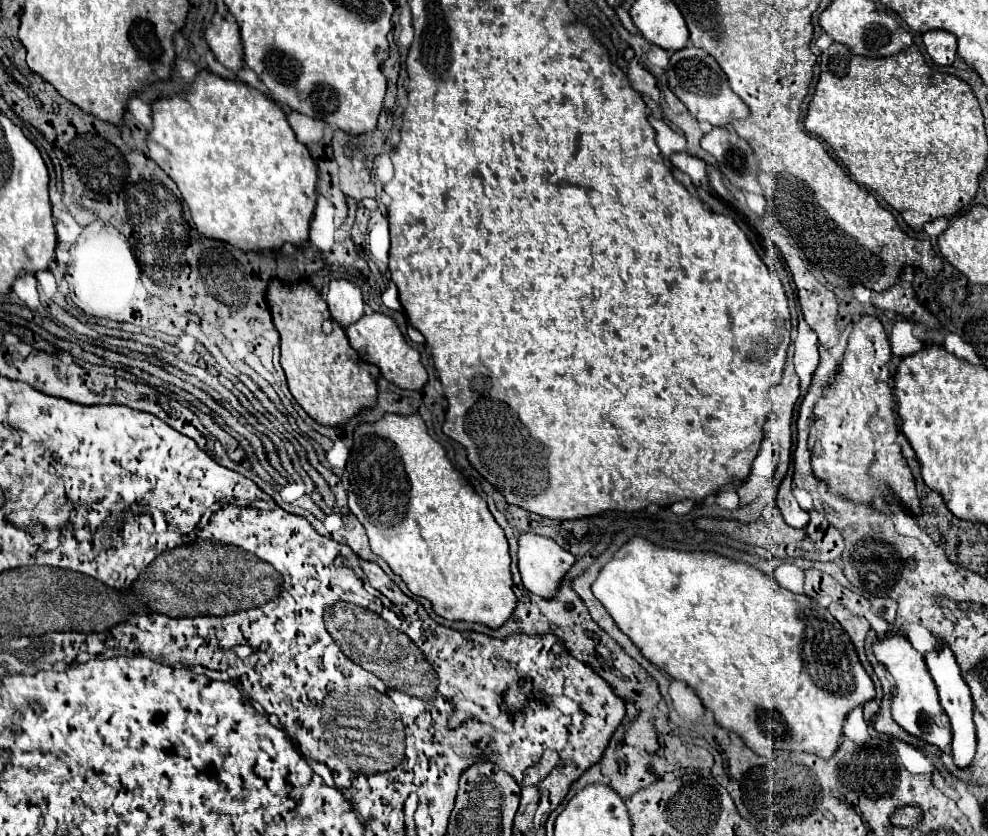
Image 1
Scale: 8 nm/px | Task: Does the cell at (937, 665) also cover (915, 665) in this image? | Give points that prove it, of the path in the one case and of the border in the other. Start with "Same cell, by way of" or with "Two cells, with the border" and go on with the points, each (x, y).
Two cells, with the border (925, 656), (929, 674), (932, 676), (933, 682), (937, 687), (937, 698), (939, 698), (941, 710), (945, 711), (951, 725), (951, 744)

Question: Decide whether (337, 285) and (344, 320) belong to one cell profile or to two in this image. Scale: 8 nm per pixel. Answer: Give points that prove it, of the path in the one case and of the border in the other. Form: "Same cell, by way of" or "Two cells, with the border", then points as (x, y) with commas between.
Same cell, by way of (343, 303)

